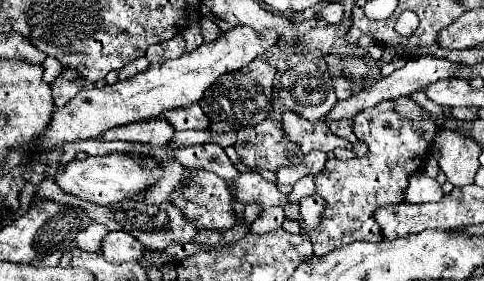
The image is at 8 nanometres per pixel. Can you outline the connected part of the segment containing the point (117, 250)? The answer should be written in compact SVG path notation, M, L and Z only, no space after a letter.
M109 232L103 240L103 256L113 264L127 264L135 262L143 254L141 242L125 232Z

